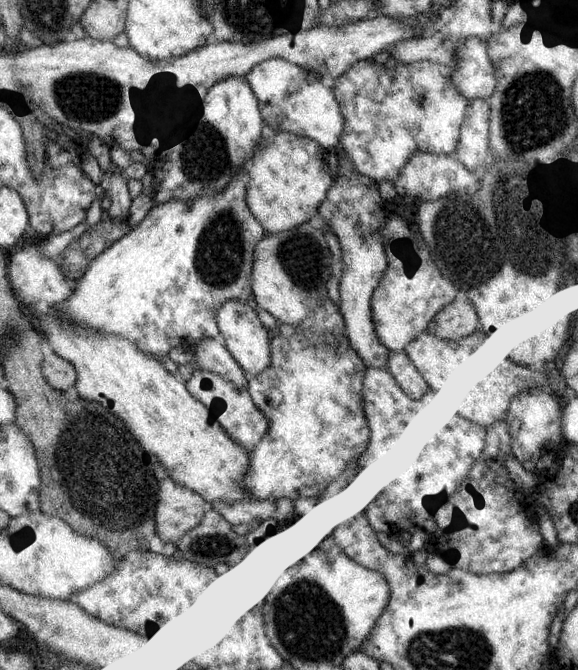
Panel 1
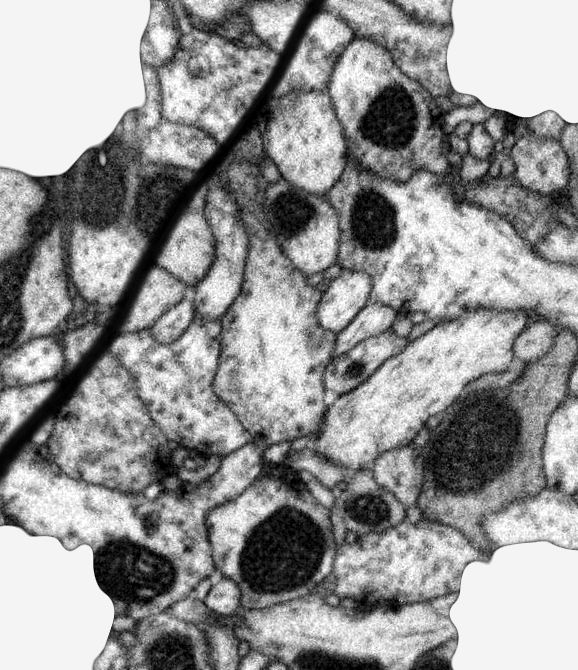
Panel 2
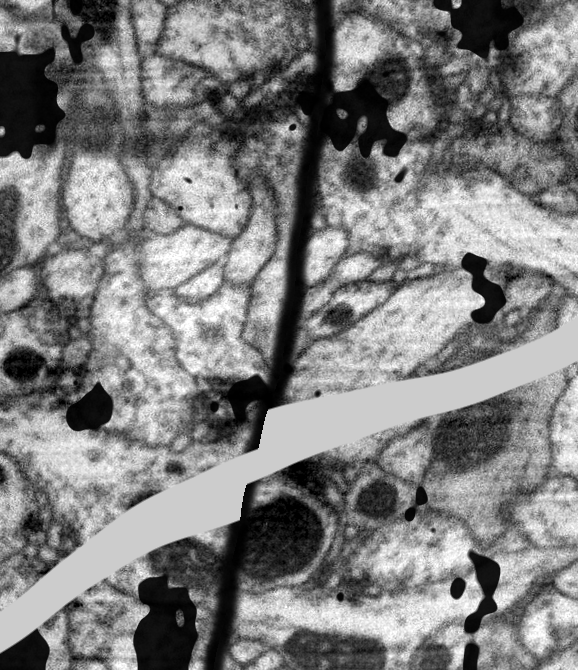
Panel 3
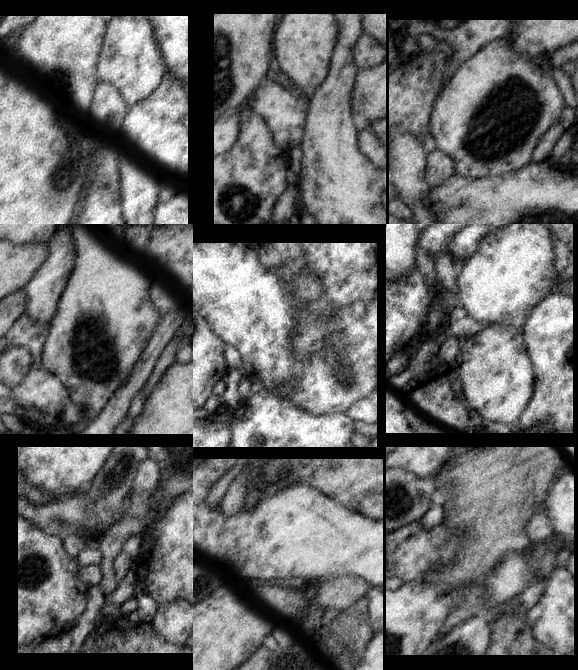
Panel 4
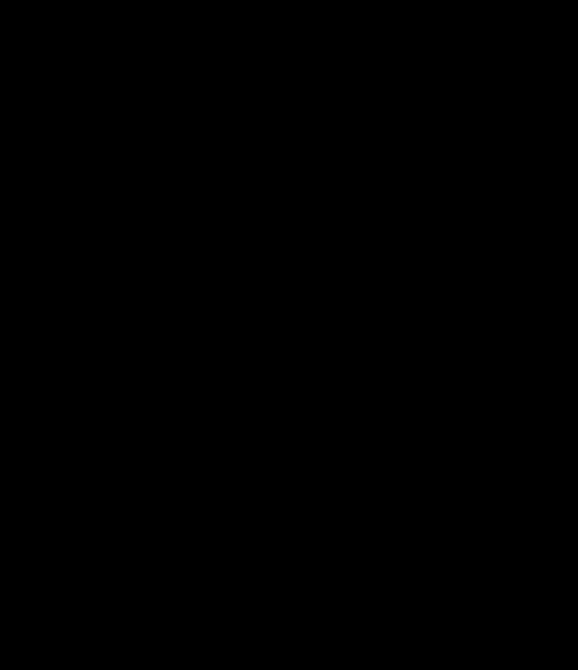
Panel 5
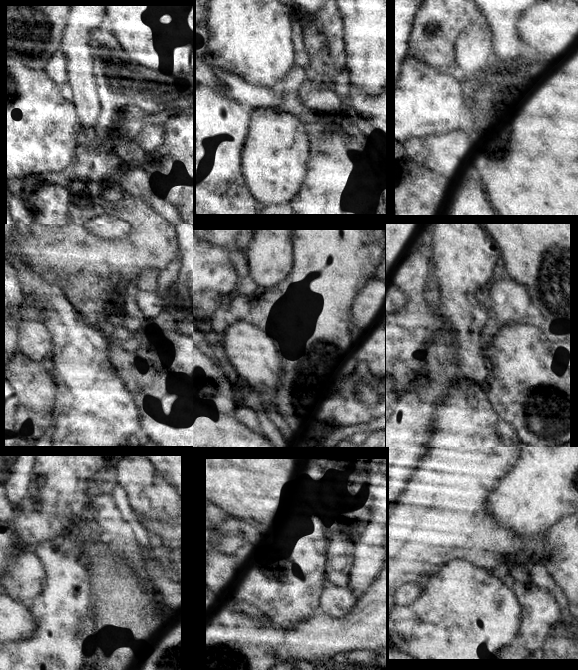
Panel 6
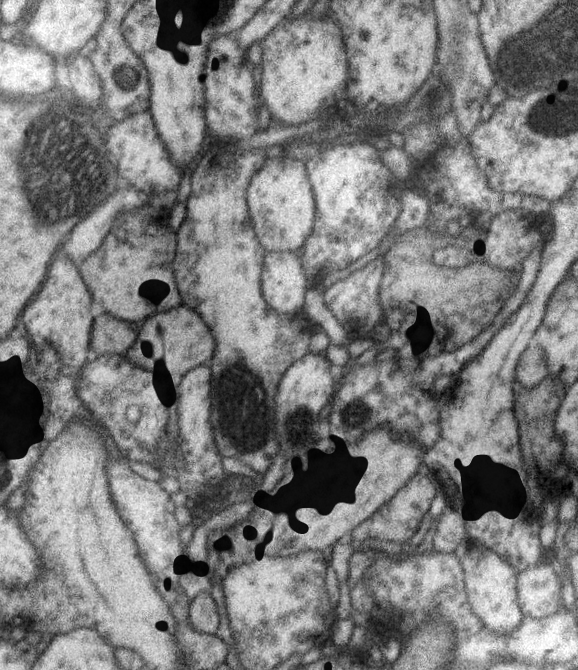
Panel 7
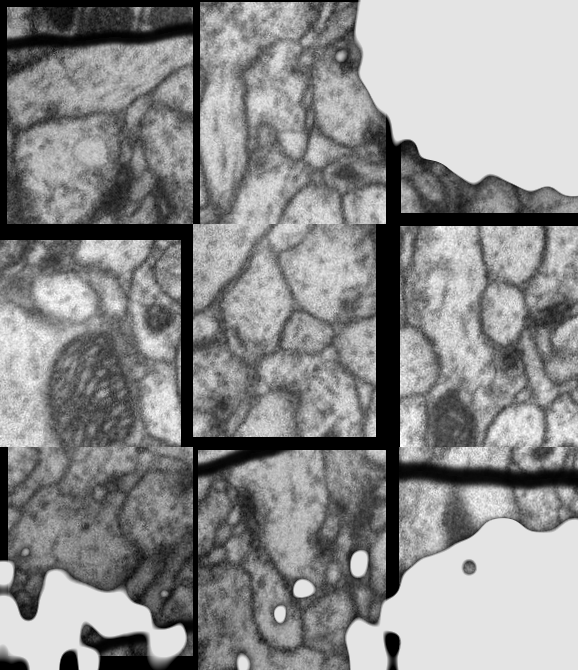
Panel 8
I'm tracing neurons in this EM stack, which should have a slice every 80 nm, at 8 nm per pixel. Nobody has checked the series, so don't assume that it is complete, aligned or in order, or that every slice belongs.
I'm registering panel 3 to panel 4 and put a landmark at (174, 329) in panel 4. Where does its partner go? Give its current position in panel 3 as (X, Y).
(314, 306)

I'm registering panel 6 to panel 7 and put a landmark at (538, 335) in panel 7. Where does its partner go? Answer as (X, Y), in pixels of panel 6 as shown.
(23, 305)

